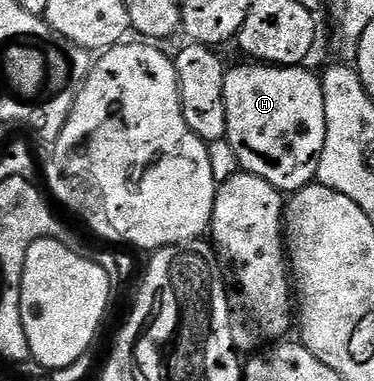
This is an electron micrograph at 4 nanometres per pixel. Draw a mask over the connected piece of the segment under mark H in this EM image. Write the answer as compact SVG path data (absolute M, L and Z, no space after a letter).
M244 62L241 68L229 67L224 74L224 113L226 114L226 139L236 155L239 167L247 175L257 176L274 186L281 194L300 192L307 184L316 180L316 163L320 160L322 146L326 142L326 102L322 98L322 86L320 76L317 73L307 72L307 67L297 66L295 68L278 68L265 66L255 62Z

